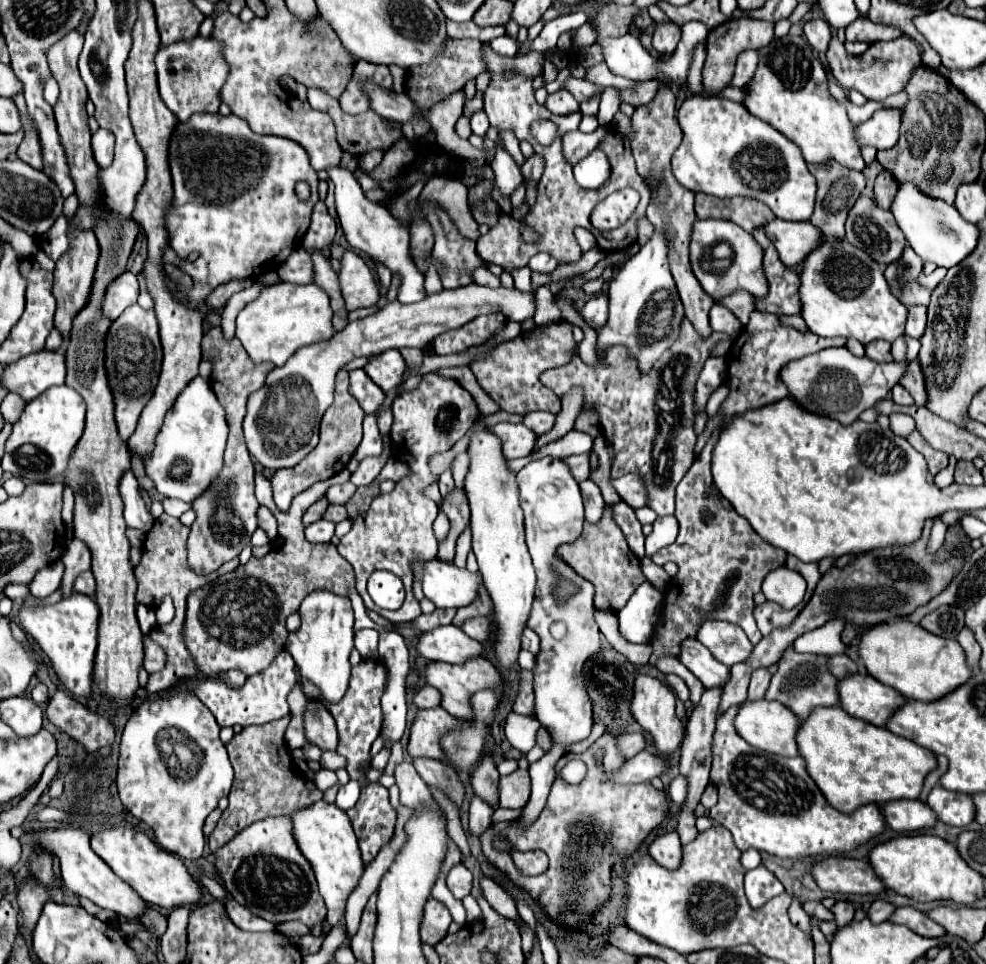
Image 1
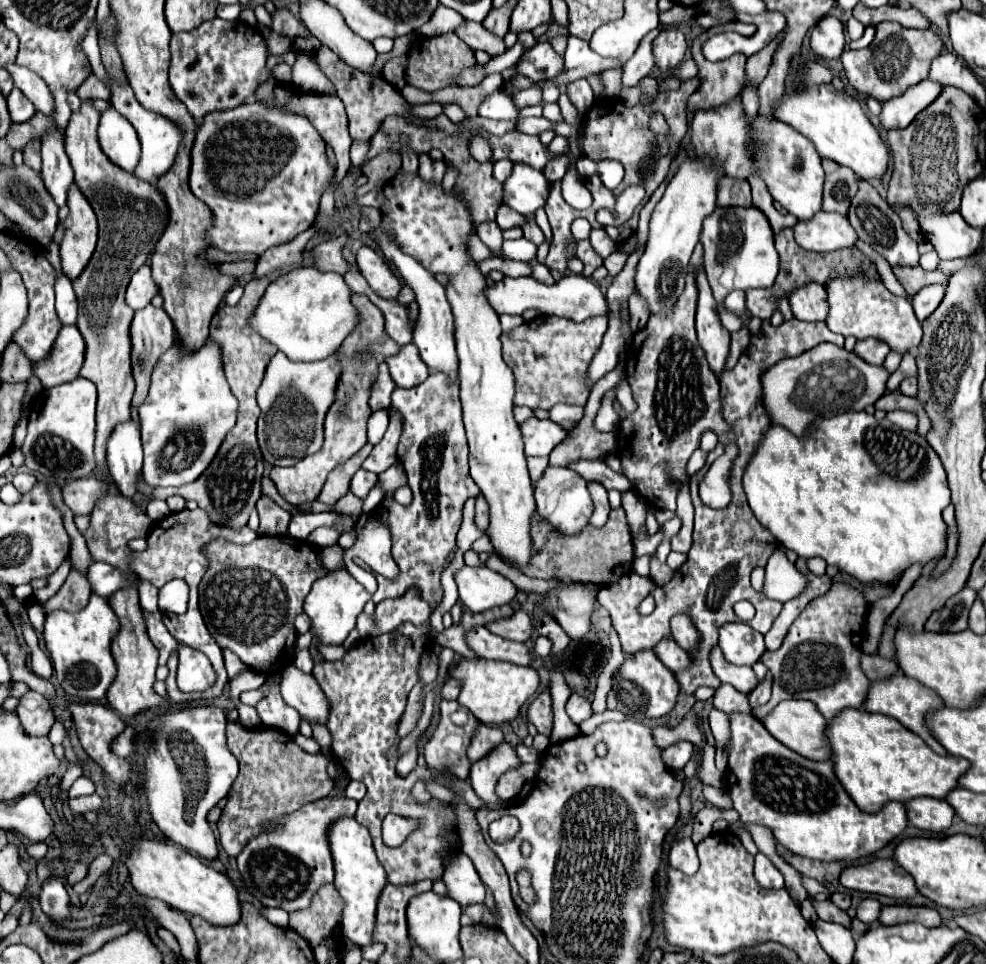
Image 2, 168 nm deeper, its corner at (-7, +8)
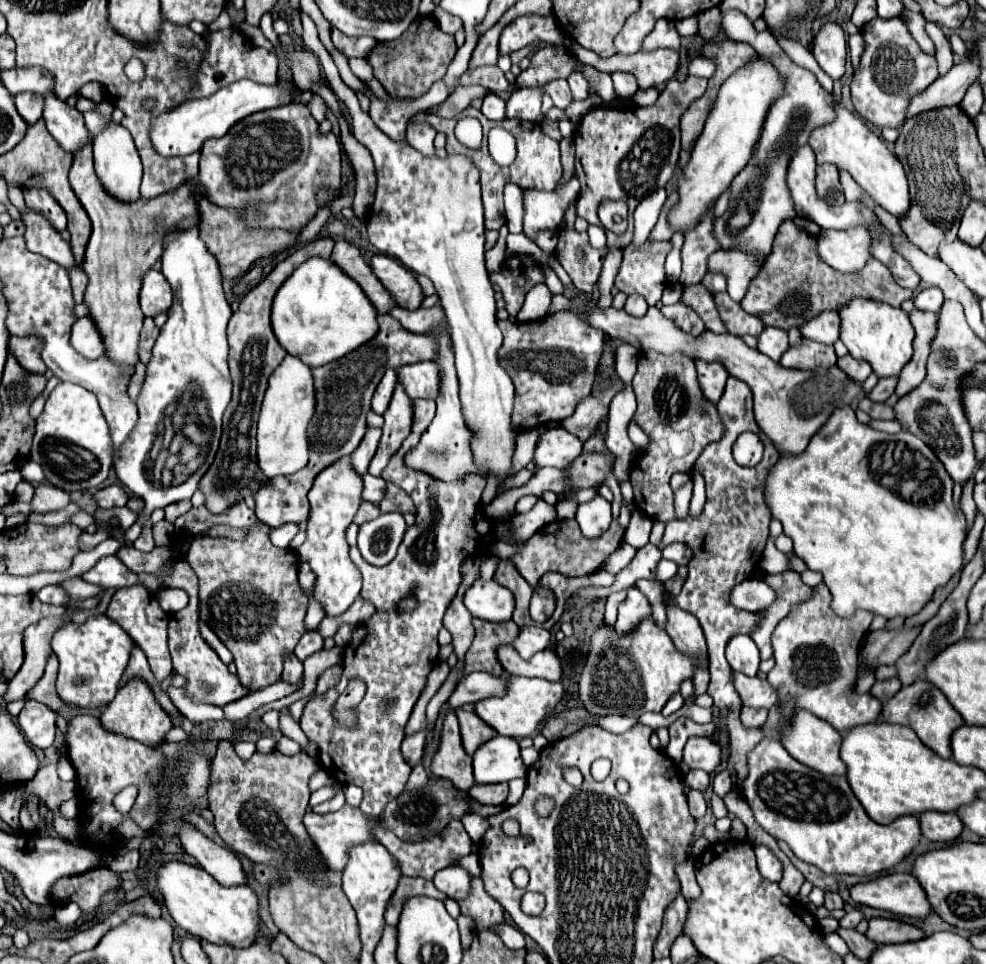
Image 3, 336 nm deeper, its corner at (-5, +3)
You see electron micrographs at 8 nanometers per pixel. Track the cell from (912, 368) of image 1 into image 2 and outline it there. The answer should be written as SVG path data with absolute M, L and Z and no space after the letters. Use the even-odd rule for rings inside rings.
M912 353L904 355L900 367L890 375L888 379L888 391L896 391L898 385L906 379L906 377L918 377L918 367L916 367L916 359Z

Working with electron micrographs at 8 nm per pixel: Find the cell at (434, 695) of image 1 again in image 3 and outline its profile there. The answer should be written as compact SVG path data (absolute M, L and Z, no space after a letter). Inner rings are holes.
M472 672L468 674L452 692L448 704L452 708L458 708L468 702L480 702L492 696L504 696L508 688L508 680L500 676L492 676L488 672Z

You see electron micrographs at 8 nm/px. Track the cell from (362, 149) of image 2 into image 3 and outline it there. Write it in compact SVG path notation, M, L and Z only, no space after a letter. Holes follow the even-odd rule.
M304 12L302 26L304 46L318 56L328 86L348 108L352 134L370 150L376 164L378 188L366 222L368 240L380 252L390 254L412 272L428 276L436 286L454 342L464 418L468 428L474 432L474 460L488 474L496 474L504 482L510 476L508 470L516 448L516 432L510 432L514 384L498 364L502 332L496 324L494 290L484 266L486 228L480 196L480 172L466 156L422 156L408 142L388 138L360 108L354 90L342 82L334 60L318 38L314 22Z

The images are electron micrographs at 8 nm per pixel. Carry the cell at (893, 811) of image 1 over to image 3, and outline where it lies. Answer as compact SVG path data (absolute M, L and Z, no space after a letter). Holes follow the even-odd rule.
M924 812L920 816L922 834L932 842L954 842L962 834L962 820L954 812Z

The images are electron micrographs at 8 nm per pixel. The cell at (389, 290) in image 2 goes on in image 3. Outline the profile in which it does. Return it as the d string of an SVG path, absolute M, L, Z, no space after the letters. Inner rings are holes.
M384 254L372 256L370 266L402 308L408 308L408 310L420 308L424 294L422 294L422 288L420 288L416 276L406 266L402 266L400 262L396 262L394 258L384 256Z

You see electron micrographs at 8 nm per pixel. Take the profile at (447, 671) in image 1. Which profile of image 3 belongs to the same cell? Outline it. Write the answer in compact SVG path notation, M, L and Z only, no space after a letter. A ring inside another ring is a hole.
M508 676L506 696L476 702L476 712L498 734L510 736L510 738L526 738L526 736L532 736L538 730L538 724L544 722L550 716L550 712L558 706L558 702L562 698L564 698L564 688L562 688L560 682L546 682L546 680L538 680L538 678Z

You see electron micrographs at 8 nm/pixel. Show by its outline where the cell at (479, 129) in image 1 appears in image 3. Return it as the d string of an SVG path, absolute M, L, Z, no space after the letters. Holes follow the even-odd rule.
M488 92L486 96L484 96L484 100L482 100L482 114L486 114L490 120L502 120L504 118L504 108L506 108L506 102L500 98L500 96L496 96L496 94L492 94L492 92Z

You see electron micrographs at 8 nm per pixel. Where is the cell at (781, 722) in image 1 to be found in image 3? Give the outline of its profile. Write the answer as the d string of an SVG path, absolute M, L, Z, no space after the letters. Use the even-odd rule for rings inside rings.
M798 710L790 718L790 724L788 724L788 728L784 732L784 738L782 738L782 746L788 750L788 754L792 758L806 764L808 768L816 768L818 772L822 772L826 776L846 774L846 764L840 760L840 754L838 754L840 744L842 744L840 732L834 730L826 720L814 716L812 712L806 712L806 710Z

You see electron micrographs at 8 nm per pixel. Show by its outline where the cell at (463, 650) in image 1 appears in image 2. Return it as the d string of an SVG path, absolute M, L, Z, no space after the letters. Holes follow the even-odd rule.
M472 627L464 635L468 647L484 657L484 659L500 659L500 661L512 661L516 665L528 665L530 663L530 653L524 643L510 641L504 637L496 637L490 633L486 627Z

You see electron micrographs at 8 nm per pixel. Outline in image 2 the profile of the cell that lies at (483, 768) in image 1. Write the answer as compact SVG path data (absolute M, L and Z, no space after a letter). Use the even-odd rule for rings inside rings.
M480 723L476 735L472 737L472 743L468 747L468 759L472 763L484 759L488 753L492 753L498 745L504 743L504 735L498 727L486 727Z

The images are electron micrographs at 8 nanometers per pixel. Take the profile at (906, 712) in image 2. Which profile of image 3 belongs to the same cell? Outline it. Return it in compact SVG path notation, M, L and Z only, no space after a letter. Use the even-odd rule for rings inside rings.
M918 680L910 686L904 686L886 706L884 706L884 718L890 724L902 724L902 726L910 726L918 738L932 748L938 756L942 758L952 758L952 748L950 748L950 738L952 732L960 726L964 726L964 718L954 710L954 706L946 700L946 696L928 680Z

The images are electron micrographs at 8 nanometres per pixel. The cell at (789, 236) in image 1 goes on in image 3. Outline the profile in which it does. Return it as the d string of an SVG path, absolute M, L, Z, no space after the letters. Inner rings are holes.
M864 226L852 230L820 230L818 234L818 252L822 260L844 274L860 272L866 266L872 258L870 246L872 236Z

